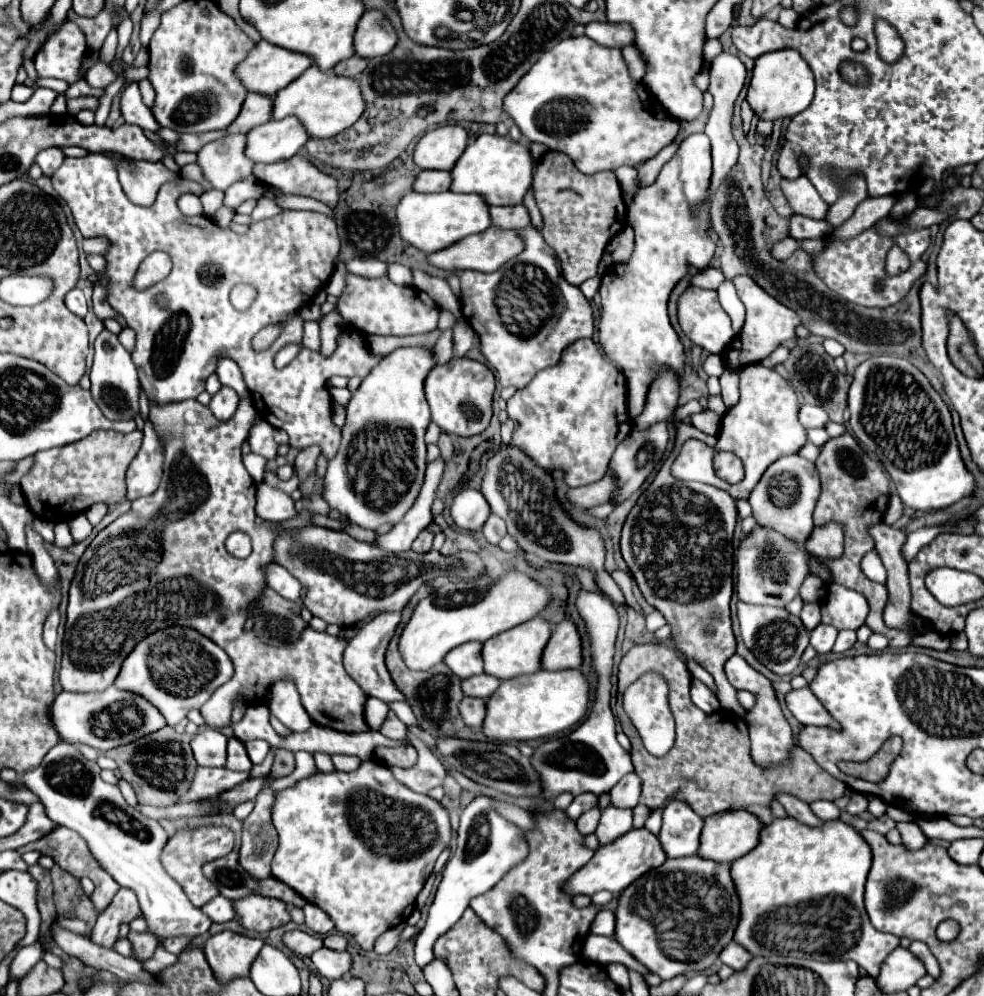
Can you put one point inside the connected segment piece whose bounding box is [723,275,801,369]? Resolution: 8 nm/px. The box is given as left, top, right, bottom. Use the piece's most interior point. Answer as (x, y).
(769, 324)

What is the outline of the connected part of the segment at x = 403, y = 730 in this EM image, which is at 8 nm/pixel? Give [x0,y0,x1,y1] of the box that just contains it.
[379,711,407,739]

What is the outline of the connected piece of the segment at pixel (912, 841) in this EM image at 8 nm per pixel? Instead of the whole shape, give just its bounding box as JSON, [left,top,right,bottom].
[897,821,927,849]

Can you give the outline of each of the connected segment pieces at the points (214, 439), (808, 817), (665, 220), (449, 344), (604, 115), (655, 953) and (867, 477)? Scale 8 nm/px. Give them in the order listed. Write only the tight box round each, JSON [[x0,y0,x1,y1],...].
[[59,397,369,733],[777,793,823,827],[599,133,715,419],[433,331,453,365],[503,37,679,175],[615,855,739,979],[815,435,909,647]]

